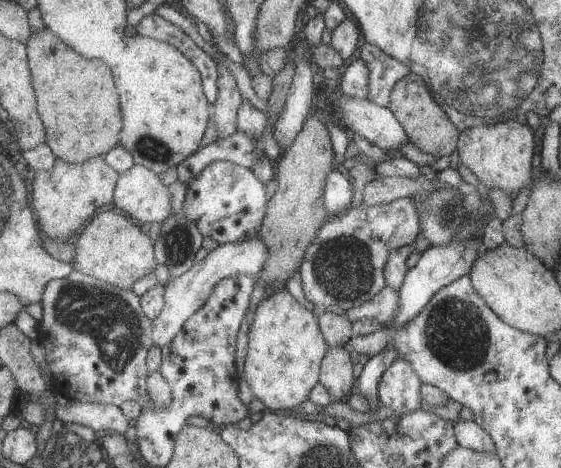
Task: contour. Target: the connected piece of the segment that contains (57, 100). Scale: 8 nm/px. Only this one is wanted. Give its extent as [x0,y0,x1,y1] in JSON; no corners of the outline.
[27,28,125,163]

